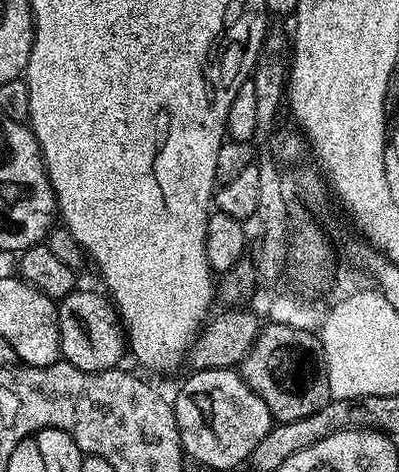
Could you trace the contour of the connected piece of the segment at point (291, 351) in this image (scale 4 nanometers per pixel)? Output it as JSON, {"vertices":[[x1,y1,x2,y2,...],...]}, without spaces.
{"vertices":[[272,321,262,325,251,352,240,364,239,373,244,382,267,404,276,423,291,423,294,420,301,420,306,416,311,416,312,413,332,401,322,344,318,335,310,330,297,329]]}

